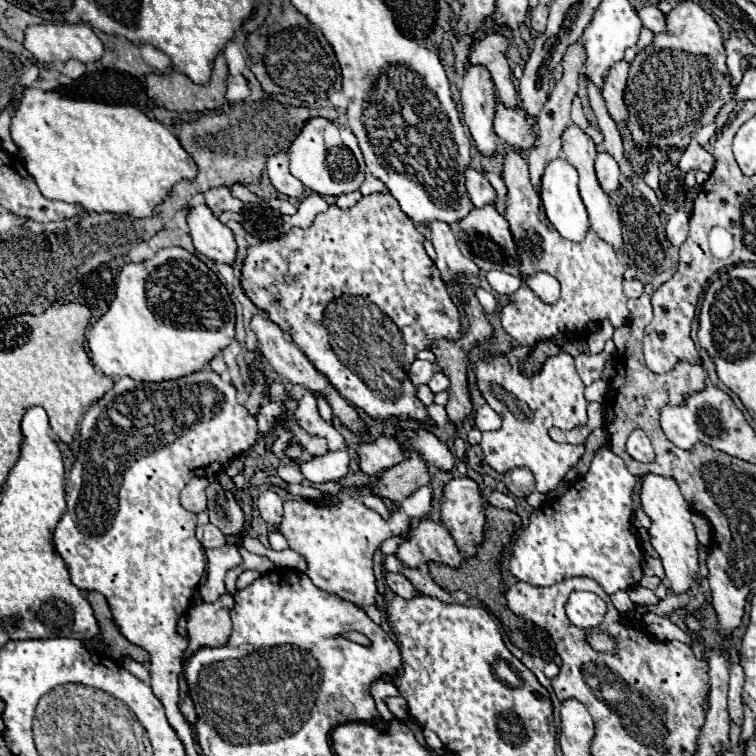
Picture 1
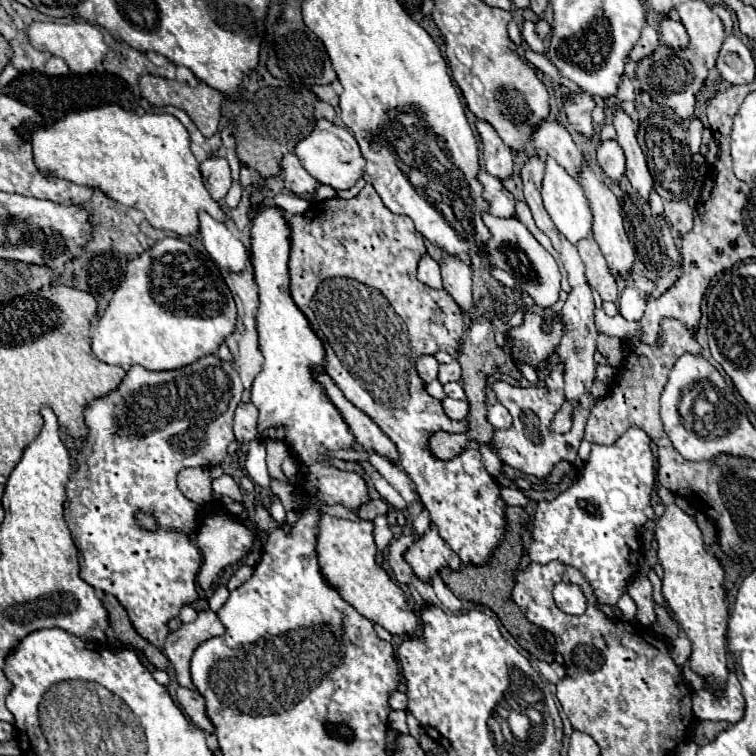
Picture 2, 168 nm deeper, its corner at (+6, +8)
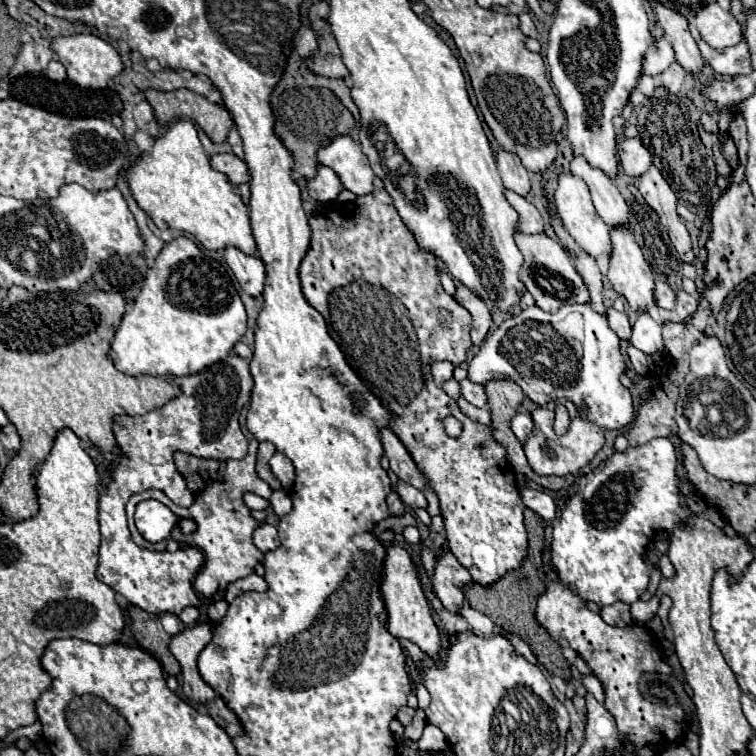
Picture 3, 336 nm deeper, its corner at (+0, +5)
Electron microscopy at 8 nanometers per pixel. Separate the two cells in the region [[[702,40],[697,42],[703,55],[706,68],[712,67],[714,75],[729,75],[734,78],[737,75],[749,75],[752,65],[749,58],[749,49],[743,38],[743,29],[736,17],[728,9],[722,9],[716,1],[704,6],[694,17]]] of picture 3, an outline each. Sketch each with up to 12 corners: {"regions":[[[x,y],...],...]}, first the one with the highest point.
{"regions":[[[716,1],[694,17],[702,40],[721,50],[743,41],[743,29]],[[745,39],[721,50],[697,44],[706,68],[714,75],[752,72]]]}

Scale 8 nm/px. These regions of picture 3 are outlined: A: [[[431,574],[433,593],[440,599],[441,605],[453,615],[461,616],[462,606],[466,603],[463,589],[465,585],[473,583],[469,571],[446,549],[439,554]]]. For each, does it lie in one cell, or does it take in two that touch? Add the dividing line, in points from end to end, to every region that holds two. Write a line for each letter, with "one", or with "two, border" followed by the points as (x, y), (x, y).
A: one

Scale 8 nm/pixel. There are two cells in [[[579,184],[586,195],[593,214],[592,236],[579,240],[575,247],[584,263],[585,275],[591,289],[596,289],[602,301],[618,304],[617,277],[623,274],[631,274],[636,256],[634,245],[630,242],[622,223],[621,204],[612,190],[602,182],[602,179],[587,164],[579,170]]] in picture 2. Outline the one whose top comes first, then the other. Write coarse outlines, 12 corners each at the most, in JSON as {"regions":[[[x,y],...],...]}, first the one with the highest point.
{"regions":[[[579,170],[593,214],[592,237],[611,272],[630,275],[636,252],[619,199],[594,173]],[[594,237],[575,247],[591,289],[618,304],[618,276],[611,272]]]}

